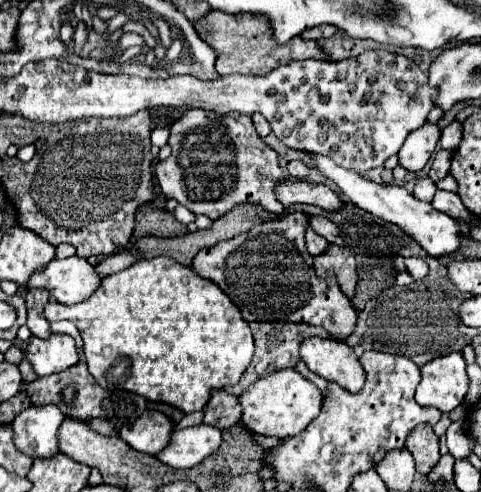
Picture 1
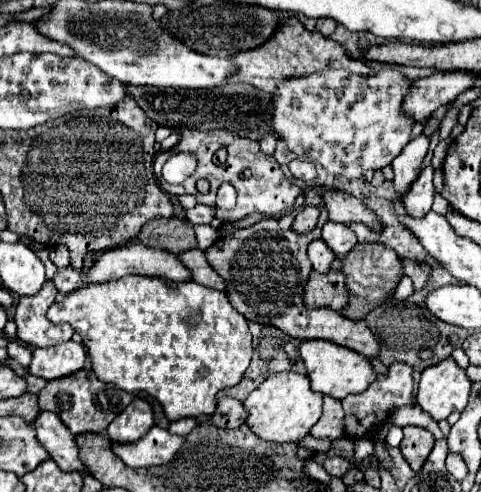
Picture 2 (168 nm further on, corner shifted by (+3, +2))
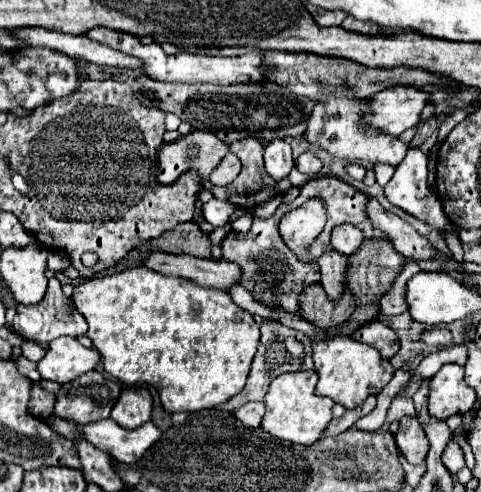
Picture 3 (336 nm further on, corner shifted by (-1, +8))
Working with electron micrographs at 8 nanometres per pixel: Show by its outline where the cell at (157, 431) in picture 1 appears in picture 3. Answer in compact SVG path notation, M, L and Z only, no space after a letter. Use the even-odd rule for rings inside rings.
M130 386L124 388L120 400L112 408L110 418L116 420L122 428L134 430L150 420L152 414L152 396L144 386Z

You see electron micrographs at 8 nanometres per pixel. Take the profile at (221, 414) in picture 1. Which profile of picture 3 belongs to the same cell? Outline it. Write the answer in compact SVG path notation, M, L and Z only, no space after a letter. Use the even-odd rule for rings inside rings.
M248 402L244 406L240 406L238 410L234 410L234 416L236 420L240 420L244 426L250 426L250 428L256 428L260 426L260 420L264 416L264 404L262 402Z

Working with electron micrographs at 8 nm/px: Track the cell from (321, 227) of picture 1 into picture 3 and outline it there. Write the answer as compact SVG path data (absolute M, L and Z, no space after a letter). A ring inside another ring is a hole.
M340 224L340 226L332 228L332 248L338 252L344 252L346 256L356 252L358 246L362 244L362 240L364 240L364 234L360 232L358 226Z

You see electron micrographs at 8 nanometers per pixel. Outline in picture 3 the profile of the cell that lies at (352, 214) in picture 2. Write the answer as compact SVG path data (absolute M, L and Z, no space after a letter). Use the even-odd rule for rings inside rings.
M368 198L366 202L366 218L374 228L382 230L394 244L394 248L412 260L432 258L434 250L426 238L422 238L410 224L406 224L396 214L384 210L376 198Z

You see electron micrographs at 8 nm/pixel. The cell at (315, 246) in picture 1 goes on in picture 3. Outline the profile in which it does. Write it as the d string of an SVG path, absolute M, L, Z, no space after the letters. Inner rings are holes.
M328 250L318 258L318 266L322 272L320 284L324 286L328 298L340 298L344 290L344 272L346 272L346 254L336 250Z

